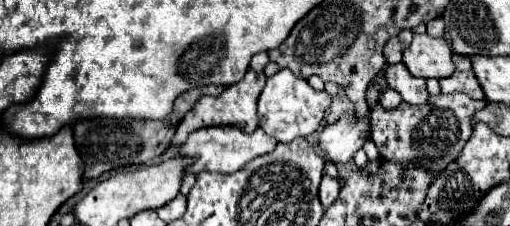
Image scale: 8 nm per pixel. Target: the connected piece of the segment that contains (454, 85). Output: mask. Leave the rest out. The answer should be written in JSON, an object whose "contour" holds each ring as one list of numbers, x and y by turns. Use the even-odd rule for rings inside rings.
{"contour":[[465,56,455,58,455,72,449,78,439,80,439,86,441,86,441,92,445,92,445,94,447,92,465,92,475,100,485,98,479,82,477,82,477,78,473,74,471,62]]}

